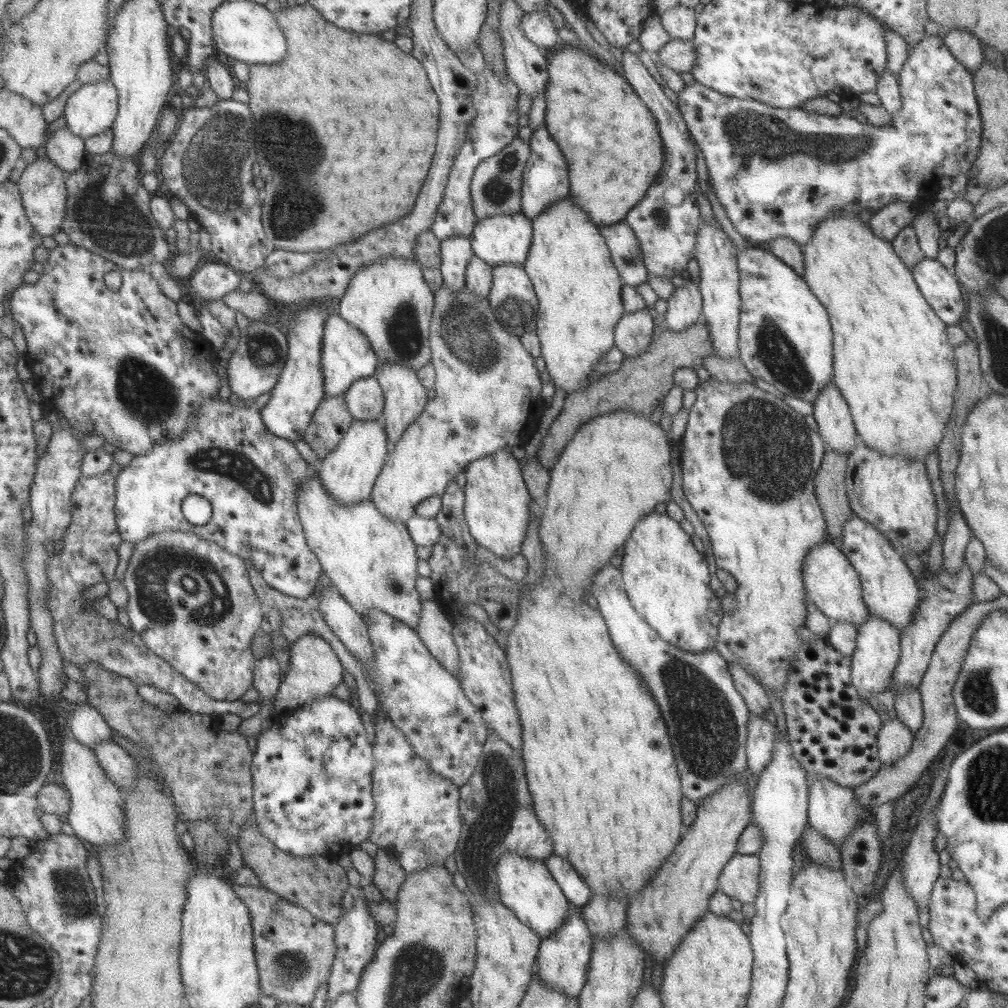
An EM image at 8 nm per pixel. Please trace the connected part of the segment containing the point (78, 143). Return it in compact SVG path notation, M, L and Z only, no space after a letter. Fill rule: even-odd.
M68 125L54 132L46 147L48 156L66 174L77 172L84 159L84 139L79 138Z

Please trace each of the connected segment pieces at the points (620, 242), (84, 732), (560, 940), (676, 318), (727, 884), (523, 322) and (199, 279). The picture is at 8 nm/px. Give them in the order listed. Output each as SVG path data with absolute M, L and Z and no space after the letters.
M621 220L619 223L599 224L597 227L622 284L635 286L645 283L647 278L642 252L629 226Z
M80 702L73 703L74 710L67 715L68 733L83 746L93 749L96 742L111 740L112 728L107 725L95 707Z
M570 907L569 917L563 926L547 938L541 938L536 956L535 974L539 981L551 991L563 993L567 999L578 999L586 982L587 969L590 962L593 939L589 929L581 920L581 907Z
M690 279L685 285L677 287L666 300L666 311L659 317L669 330L681 332L701 319L702 296L698 286Z
M735 853L718 876L718 890L750 908L758 893L759 857Z
M500 264L492 269L492 285L486 296L488 305L492 313L509 334L520 337L525 332L534 332L536 329L536 320L538 315L538 300L534 293L531 281L523 266L511 266L510 264Z
M202 261L192 272L189 290L193 298L202 298L202 302L221 299L222 296L237 288L239 273L225 263L205 263Z

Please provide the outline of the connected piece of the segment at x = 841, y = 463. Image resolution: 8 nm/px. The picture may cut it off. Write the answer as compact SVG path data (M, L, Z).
M825 448L821 467L814 477L814 493L826 522L828 538L841 538L844 524L851 518L844 485L847 457L845 453Z

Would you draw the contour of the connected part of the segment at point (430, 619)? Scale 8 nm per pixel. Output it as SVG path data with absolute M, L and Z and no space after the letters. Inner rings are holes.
M422 599L420 617L415 632L430 655L456 679L459 672L457 645L452 637L451 619L434 599Z

